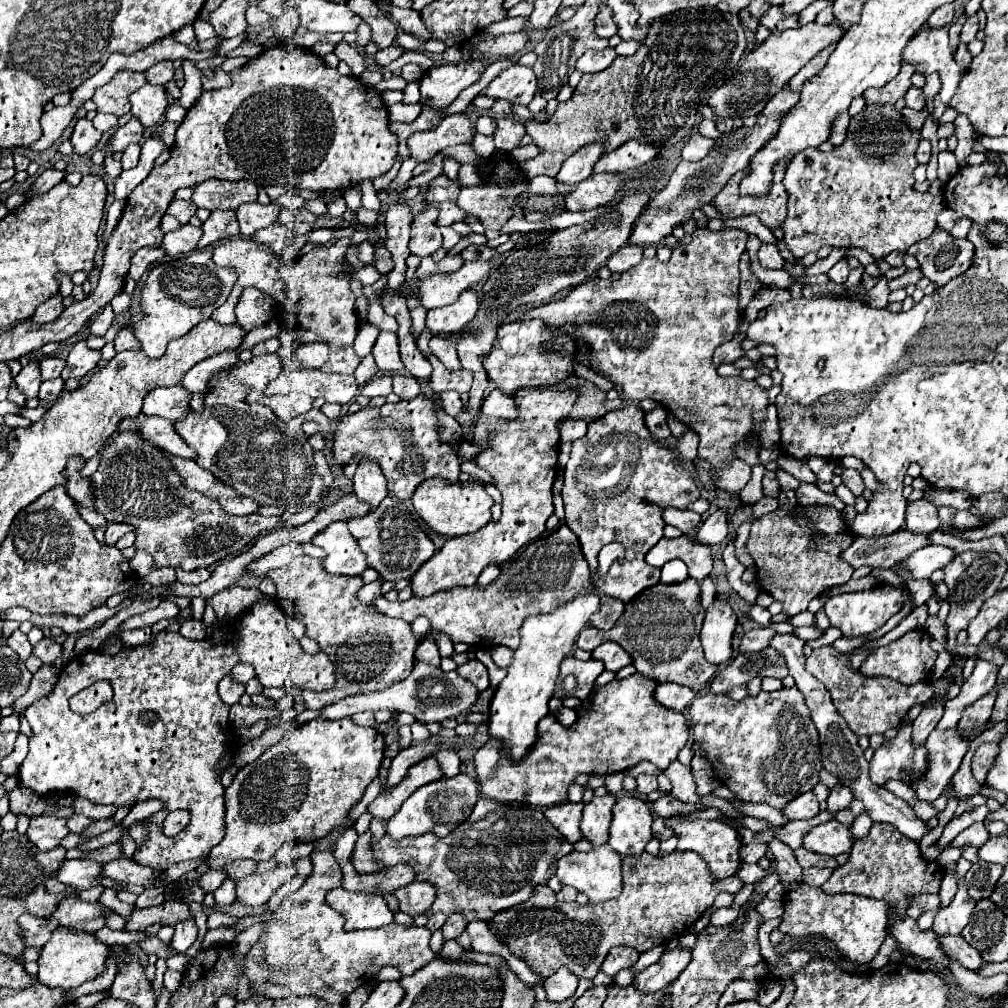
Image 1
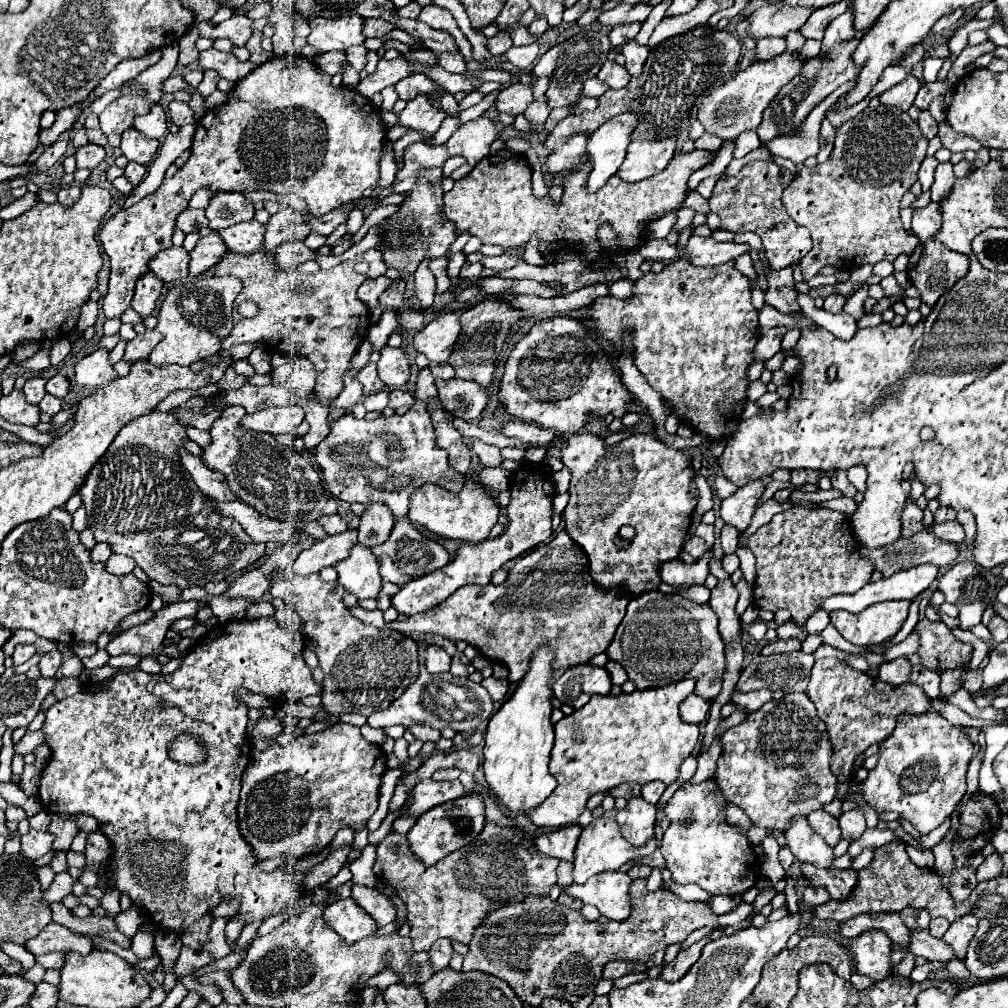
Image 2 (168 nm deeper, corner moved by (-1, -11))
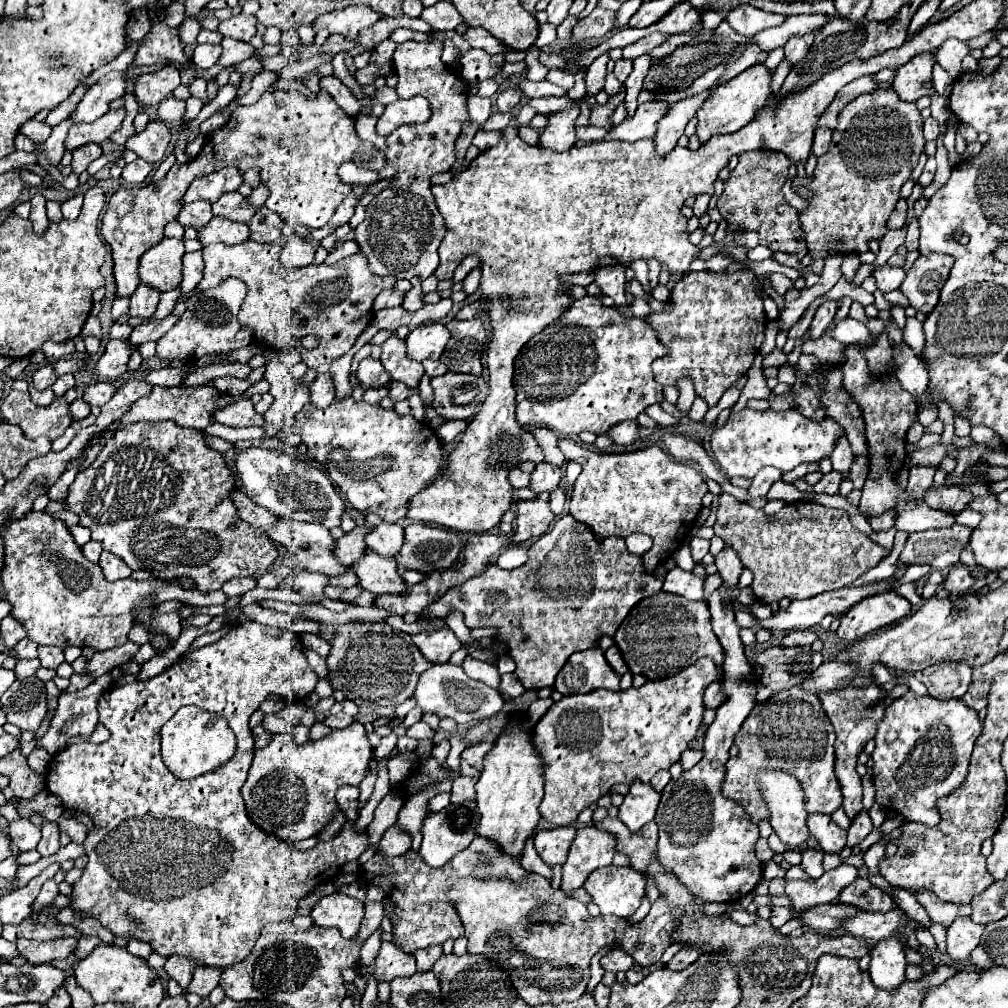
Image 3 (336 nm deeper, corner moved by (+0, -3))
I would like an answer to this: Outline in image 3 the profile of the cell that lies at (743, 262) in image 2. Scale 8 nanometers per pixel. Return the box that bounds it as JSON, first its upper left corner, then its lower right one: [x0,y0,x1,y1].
[706,255,734,271]

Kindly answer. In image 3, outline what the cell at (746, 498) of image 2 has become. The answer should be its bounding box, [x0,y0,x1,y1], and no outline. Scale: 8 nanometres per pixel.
[748,467,782,497]

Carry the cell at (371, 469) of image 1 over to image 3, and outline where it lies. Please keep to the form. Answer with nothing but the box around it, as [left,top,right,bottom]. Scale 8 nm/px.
[364,521,404,557]

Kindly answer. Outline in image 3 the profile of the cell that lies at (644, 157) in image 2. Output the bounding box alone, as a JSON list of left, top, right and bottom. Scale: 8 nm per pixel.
[654,91,708,157]

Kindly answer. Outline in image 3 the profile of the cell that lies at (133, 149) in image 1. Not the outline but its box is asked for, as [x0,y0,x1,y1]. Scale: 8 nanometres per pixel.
[122,159,154,185]

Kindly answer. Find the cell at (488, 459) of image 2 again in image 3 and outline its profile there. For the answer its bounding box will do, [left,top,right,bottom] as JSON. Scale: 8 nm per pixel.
[509,467,530,489]

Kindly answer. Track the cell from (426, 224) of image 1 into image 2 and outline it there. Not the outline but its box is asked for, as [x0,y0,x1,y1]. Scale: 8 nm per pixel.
[415,259,435,311]

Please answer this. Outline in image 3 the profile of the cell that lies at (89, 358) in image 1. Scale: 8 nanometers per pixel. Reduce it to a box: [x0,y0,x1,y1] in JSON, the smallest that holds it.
[94,341,130,379]

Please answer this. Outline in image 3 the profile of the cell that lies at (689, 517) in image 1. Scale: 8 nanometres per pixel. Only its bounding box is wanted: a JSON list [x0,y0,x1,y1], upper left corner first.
[690,537,710,563]

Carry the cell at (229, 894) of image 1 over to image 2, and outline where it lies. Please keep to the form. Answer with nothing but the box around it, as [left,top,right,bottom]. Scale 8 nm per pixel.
[202,917,231,960]

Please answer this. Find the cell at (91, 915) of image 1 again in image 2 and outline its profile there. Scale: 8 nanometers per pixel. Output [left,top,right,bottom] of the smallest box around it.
[25,923,93,957]

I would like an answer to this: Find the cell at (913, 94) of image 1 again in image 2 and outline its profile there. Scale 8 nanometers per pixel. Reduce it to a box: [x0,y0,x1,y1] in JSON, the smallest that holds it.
[917,111,937,139]

